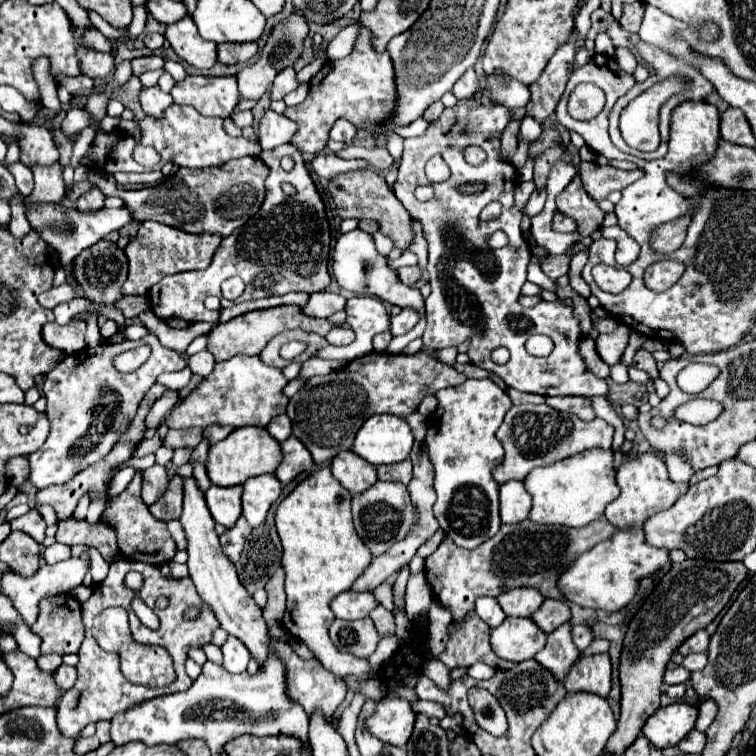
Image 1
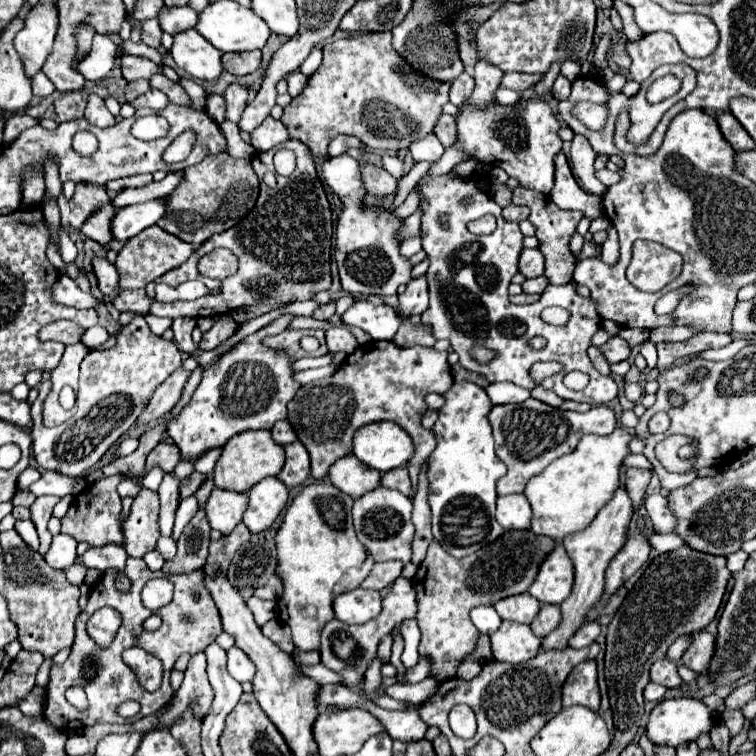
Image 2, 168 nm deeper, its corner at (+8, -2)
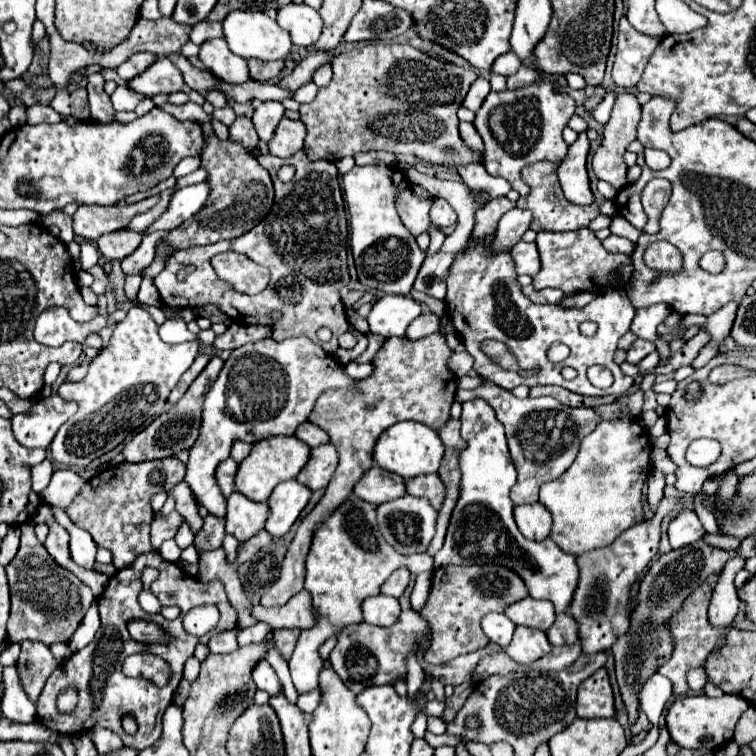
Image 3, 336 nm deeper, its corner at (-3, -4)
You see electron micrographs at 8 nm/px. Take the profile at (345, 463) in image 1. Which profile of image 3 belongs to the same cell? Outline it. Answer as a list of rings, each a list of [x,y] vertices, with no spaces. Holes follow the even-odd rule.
[[[373,466],[357,484],[355,484],[355,496],[361,500],[379,506],[389,500],[401,498],[407,494],[405,480],[397,474],[391,474],[379,466]]]

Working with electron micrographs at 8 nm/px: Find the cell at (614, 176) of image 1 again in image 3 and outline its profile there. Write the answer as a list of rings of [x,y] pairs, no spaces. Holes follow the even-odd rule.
[[[621,92],[617,96],[617,100],[615,100],[611,120],[605,124],[601,146],[597,148],[597,152],[593,156],[593,170],[595,170],[597,178],[609,182],[617,190],[627,186],[627,164],[623,162],[623,152],[637,138],[637,124],[639,124],[639,120],[641,120],[641,106],[639,106],[637,98],[631,92]]]

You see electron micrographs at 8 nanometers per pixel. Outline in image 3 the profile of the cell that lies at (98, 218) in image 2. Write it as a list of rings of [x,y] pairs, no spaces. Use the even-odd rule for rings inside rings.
[[[119,230],[113,234],[105,234],[97,240],[97,246],[101,250],[101,254],[113,262],[113,260],[123,260],[129,254],[133,254],[137,250],[137,246],[141,244],[141,234],[131,232],[131,230]]]

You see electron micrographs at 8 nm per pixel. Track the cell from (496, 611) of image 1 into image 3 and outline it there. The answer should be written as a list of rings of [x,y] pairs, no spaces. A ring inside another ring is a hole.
[[[491,612],[491,614],[487,614],[487,616],[483,618],[481,626],[483,626],[485,636],[487,636],[491,642],[499,644],[501,648],[507,648],[507,646],[509,646],[511,636],[513,636],[513,632],[515,632],[515,624],[513,624],[505,614],[501,614],[501,612]]]

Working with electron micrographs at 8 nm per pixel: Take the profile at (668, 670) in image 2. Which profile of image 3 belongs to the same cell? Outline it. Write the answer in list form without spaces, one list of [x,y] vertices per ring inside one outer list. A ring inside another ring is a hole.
[[[713,574],[713,576],[705,578],[701,586],[697,586],[683,602],[683,608],[681,608],[673,618],[669,618],[669,622],[667,622],[667,628],[669,628],[669,632],[671,632],[675,644],[673,644],[673,654],[671,654],[671,658],[669,658],[663,666],[659,666],[657,672],[663,674],[663,676],[667,676],[667,678],[671,680],[671,684],[673,684],[673,694],[675,694],[675,696],[683,696],[683,694],[689,692],[689,686],[687,686],[687,680],[685,680],[687,672],[689,672],[691,668],[705,666],[707,656],[709,656],[711,652],[723,648],[725,632],[733,626],[733,624],[727,624],[727,626],[717,628],[717,626],[713,626],[713,624],[709,622],[709,618],[707,618],[707,608],[709,608],[717,580],[719,580],[719,574]]]

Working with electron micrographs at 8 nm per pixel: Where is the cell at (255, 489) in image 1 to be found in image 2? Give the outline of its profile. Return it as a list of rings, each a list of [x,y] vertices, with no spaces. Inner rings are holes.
[[[272,476],[254,484],[246,494],[248,508],[244,512],[244,524],[252,534],[270,528],[270,524],[276,520],[288,500],[288,488]]]

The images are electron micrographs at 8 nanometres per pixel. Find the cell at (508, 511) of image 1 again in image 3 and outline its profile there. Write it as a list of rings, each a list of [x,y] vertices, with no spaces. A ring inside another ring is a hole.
[[[541,502],[515,506],[515,522],[521,534],[535,542],[547,540],[551,534],[551,526],[553,526],[551,512]]]

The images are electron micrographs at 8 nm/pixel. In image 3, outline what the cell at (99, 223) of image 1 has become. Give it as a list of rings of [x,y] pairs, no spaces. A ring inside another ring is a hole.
[[[199,182],[199,184],[179,188],[173,194],[165,214],[147,230],[147,234],[155,230],[173,230],[181,226],[185,220],[189,220],[193,214],[197,214],[205,206],[209,194],[211,194],[209,182]]]

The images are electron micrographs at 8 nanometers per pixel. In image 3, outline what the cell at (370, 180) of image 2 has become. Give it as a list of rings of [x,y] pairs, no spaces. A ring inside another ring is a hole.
[[[409,186],[407,190],[403,190],[399,194],[397,210],[399,210],[403,224],[407,226],[407,230],[413,236],[419,236],[419,234],[429,230],[429,226],[431,226],[431,218],[429,218],[431,202],[433,202],[433,198],[425,190],[415,188],[415,186]]]

